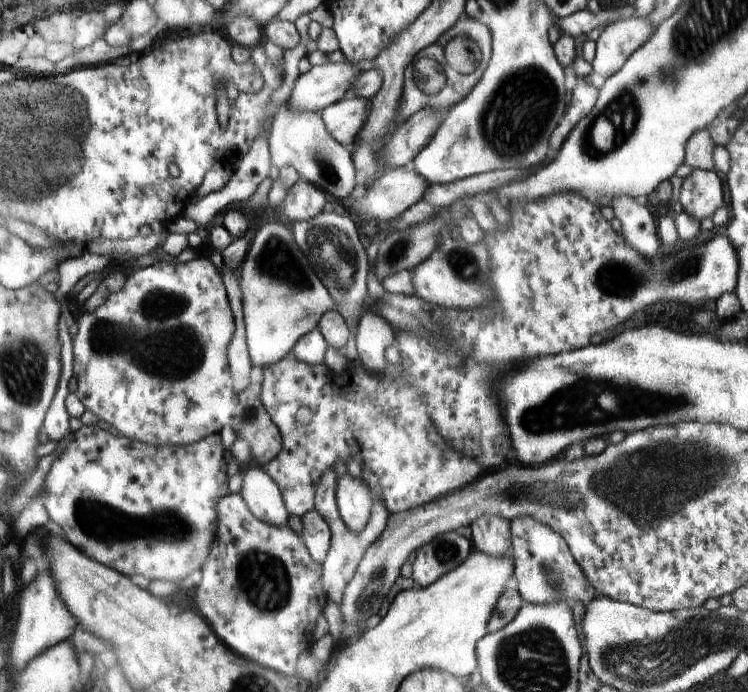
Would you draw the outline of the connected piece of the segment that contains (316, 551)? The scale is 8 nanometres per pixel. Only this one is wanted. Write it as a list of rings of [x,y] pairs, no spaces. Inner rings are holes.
[[[313,510],[301,517],[303,532],[300,534],[314,560],[323,565],[328,555],[332,534],[328,524]]]

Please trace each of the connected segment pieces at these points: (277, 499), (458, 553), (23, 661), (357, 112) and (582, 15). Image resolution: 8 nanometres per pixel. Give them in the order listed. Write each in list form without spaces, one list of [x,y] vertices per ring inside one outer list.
[[[250,468],[242,478],[240,496],[248,505],[252,516],[258,520],[282,528],[288,525],[289,513],[278,484],[265,469]]]
[[[455,531],[441,534],[436,536],[431,543],[417,550],[416,560],[411,565],[411,578],[415,582],[416,587],[428,587],[430,584],[436,583],[439,579],[464,564],[469,556],[470,542],[464,536],[456,534]]]
[[[52,564],[46,566],[38,574],[32,584],[25,587],[20,601],[18,624],[16,625],[13,642],[10,645],[10,660],[16,668],[16,673],[24,672],[25,668],[40,654],[54,648],[56,644],[68,640],[78,626],[80,620],[70,612],[68,604],[62,600],[58,592],[58,582],[52,572]]]
[[[346,96],[339,102],[325,107],[321,111],[327,132],[335,142],[351,148],[358,134],[363,130],[366,118],[364,99]]]
[[[634,4],[625,5],[612,10],[600,10],[592,13],[588,9],[574,12],[571,16],[558,20],[556,27],[560,34],[565,33],[574,38],[586,35],[594,29],[606,27],[613,19],[628,19],[634,12]]]

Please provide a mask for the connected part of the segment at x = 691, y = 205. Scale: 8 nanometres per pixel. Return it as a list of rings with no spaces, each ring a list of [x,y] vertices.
[[[693,169],[688,178],[684,178],[682,190],[679,192],[678,203],[692,219],[702,221],[704,218],[713,218],[714,212],[728,204],[728,180],[720,176],[720,172]]]

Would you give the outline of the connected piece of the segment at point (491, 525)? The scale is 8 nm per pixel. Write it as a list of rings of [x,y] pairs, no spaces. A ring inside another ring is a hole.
[[[482,516],[470,528],[478,551],[490,557],[502,557],[510,550],[510,522],[500,516]]]

